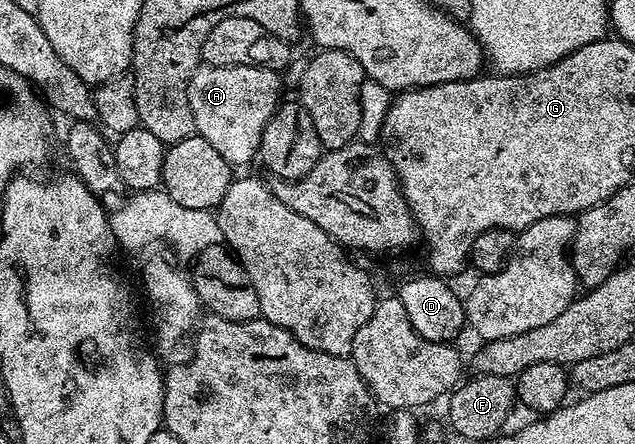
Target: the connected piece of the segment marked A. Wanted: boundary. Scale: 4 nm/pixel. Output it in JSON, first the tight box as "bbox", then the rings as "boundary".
{"bbox":[187,63,280,166],"boundary":[[[200,63],[187,87],[197,135],[205,138],[227,164],[238,166],[254,161],[259,155],[261,134],[280,103],[279,92],[276,69]]]}

